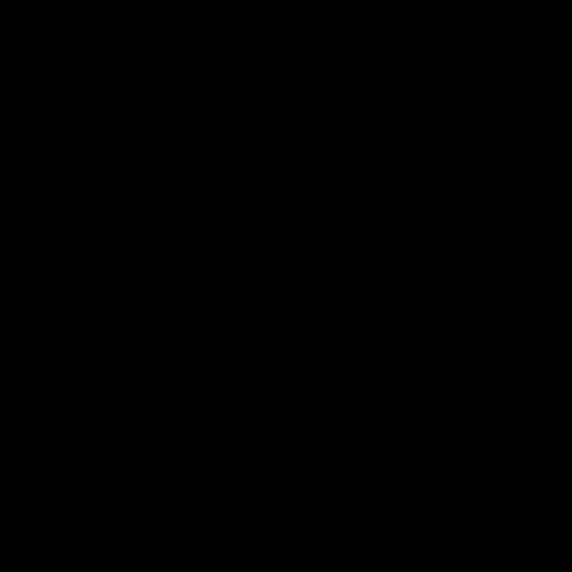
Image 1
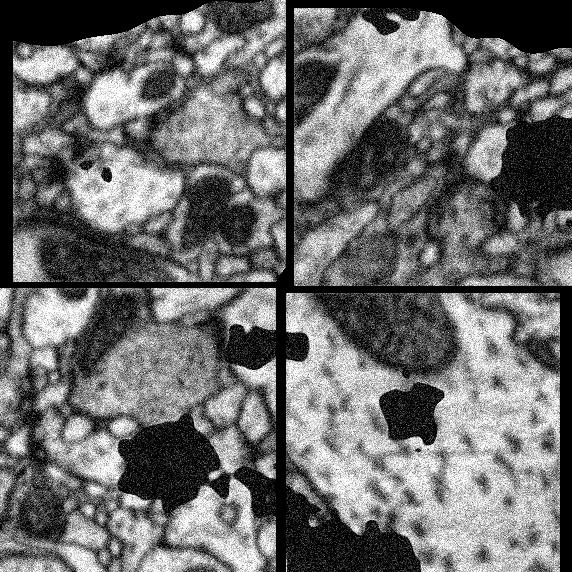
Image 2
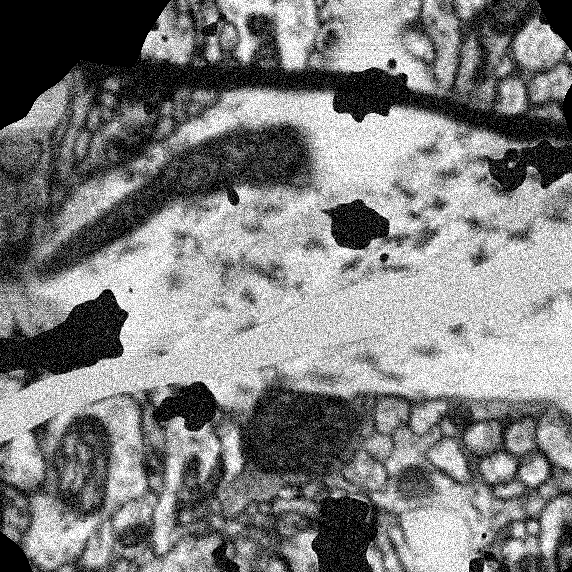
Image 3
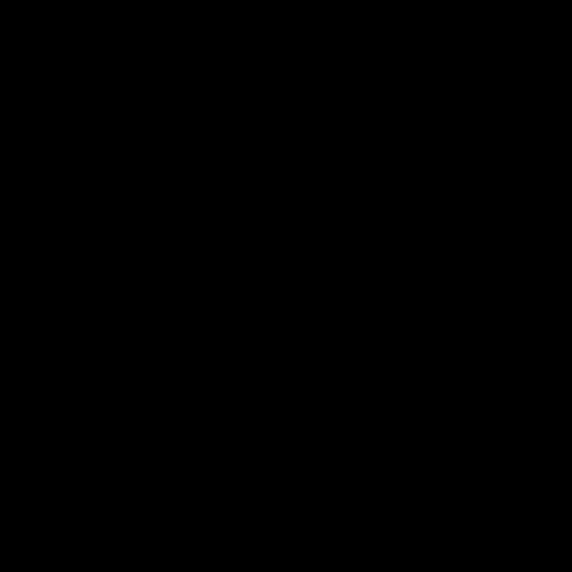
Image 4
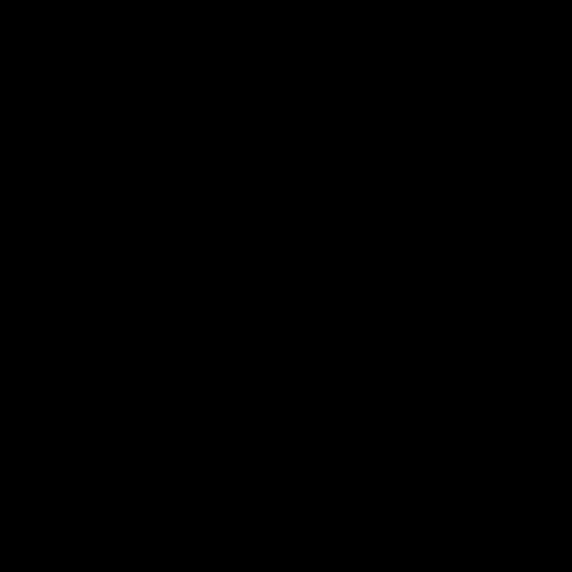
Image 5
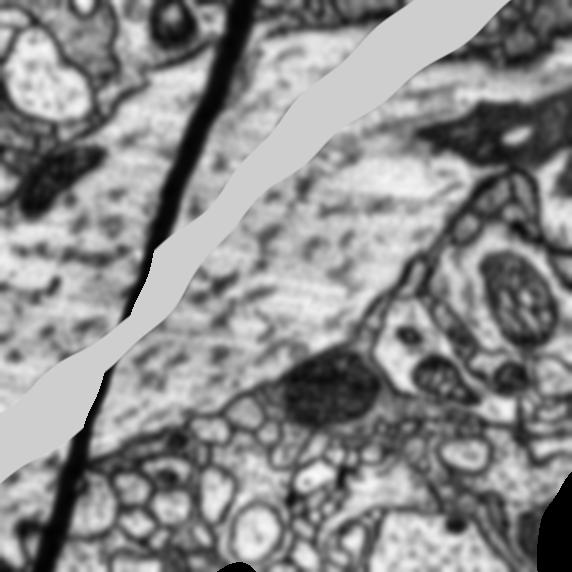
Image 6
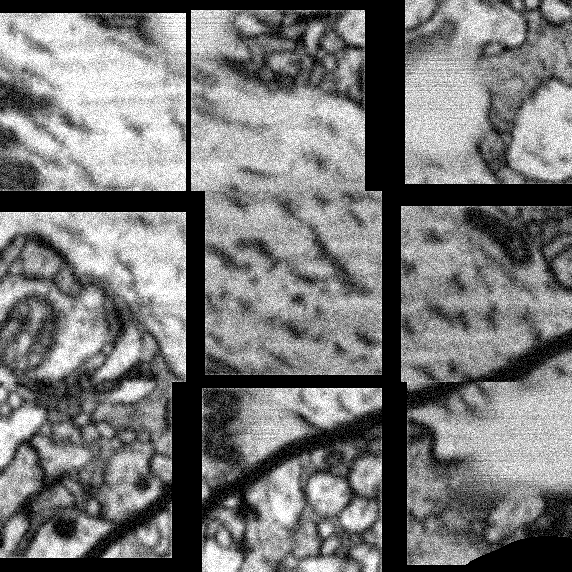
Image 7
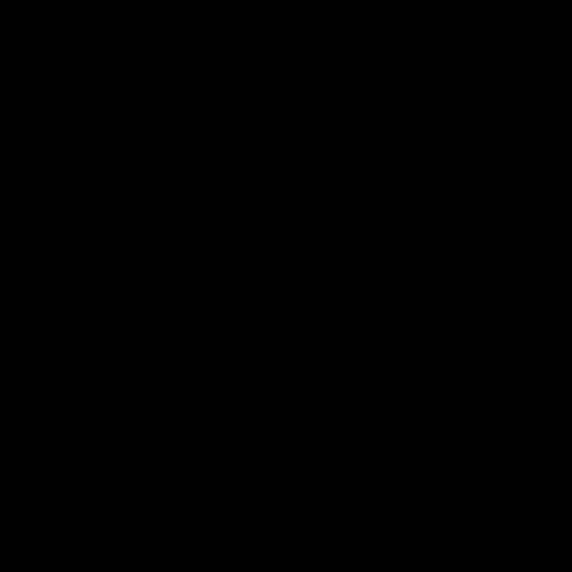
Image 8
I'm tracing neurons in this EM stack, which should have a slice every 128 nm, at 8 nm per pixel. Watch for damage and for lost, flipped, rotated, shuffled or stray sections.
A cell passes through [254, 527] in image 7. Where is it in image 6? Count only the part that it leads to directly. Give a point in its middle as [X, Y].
[257, 482]

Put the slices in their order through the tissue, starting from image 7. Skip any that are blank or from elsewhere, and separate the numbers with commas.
7, 6, 3, 2

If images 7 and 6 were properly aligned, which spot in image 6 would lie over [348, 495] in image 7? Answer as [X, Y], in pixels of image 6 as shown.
[148, 505]

